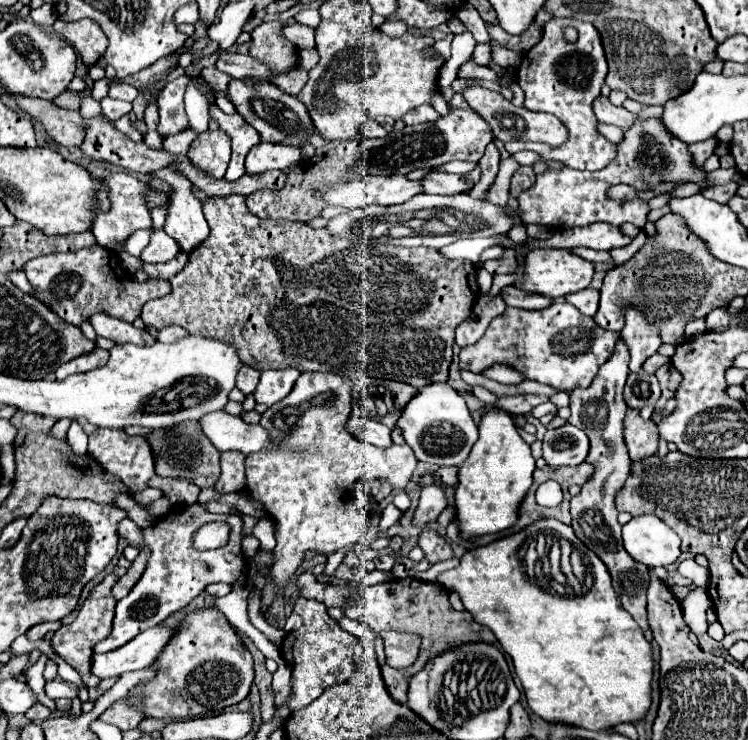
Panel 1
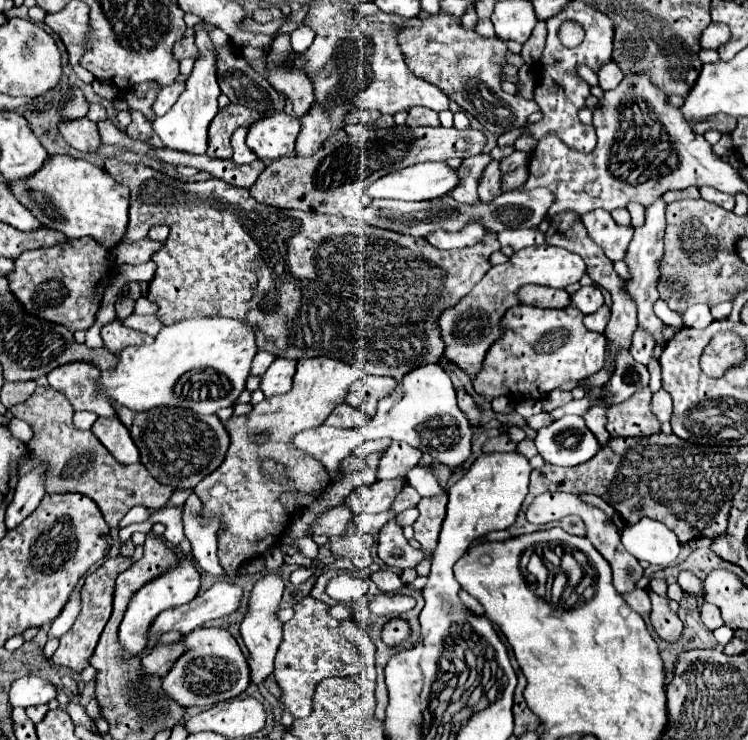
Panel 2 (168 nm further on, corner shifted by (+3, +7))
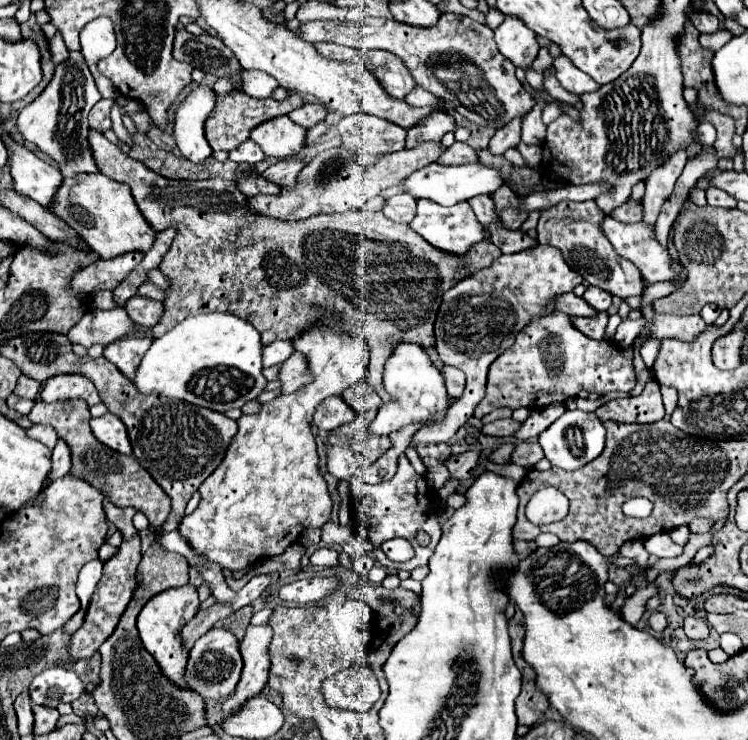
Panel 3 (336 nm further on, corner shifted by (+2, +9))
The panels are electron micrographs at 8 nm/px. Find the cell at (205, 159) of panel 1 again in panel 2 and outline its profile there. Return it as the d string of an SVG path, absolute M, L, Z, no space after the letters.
M226 105L218 111L218 115L210 123L208 133L208 155L218 159L232 157L230 137L238 127L250 127L250 123L262 119L262 113L254 113L254 109L246 109L244 105Z

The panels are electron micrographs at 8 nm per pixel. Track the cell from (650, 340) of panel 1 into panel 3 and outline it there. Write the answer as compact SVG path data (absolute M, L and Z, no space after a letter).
M679 151L667 163L663 163L663 167L657 167L655 173L647 179L645 195L643 195L643 223L647 225L657 223L661 207L671 197L673 185L681 175L685 163L687 163L687 155L685 151Z

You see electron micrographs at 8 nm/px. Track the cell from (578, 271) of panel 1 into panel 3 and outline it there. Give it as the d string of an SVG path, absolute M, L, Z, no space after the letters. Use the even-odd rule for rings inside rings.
M535 245L531 249L501 255L489 267L473 273L471 277L459 281L451 287L441 301L437 321L435 321L435 337L437 337L437 353L445 365L457 367L465 373L467 385L451 409L447 411L447 419L439 423L439 427L419 429L413 437L409 447L417 447L419 443L445 443L449 441L461 425L473 415L473 409L485 395L487 371L489 365L499 357L511 343L515 343L515 335L525 327L533 315L545 315L547 311L555 311L553 297L573 291L583 281L583 277L571 269L561 251L551 245ZM469 297L483 297L483 299L463 299Z

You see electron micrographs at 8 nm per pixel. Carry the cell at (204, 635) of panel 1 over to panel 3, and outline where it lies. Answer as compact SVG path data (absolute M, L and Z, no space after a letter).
M209 629L191 647L183 679L187 687L191 687L203 699L225 699L235 691L241 677L241 669L243 659L239 655L239 641L235 639L235 635L225 629Z

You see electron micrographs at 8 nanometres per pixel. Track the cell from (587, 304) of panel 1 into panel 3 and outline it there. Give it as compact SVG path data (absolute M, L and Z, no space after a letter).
M591 285L587 287L583 299L597 311L607 311L609 305L611 305L611 295L607 291L603 291L599 287L591 287Z

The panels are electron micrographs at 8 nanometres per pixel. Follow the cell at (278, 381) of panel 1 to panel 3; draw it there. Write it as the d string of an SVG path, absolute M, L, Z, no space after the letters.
M295 351L279 369L279 381L281 381L281 393L293 393L305 383L311 381L311 373L307 371L305 355Z

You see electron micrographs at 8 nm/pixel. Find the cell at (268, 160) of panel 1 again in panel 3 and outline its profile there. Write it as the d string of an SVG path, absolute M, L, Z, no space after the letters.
M287 115L273 117L251 131L251 139L263 149L265 157L287 159L301 151L307 129L293 123Z

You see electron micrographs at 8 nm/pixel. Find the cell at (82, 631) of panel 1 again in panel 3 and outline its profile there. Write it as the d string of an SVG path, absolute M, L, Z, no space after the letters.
M105 499L105 515L107 519L123 533L123 543L119 545L119 553L113 555L109 561L105 561L103 565L103 575L97 583L97 589L93 593L93 599L91 599L91 605L85 613L85 621L83 625L71 635L71 641L67 645L67 651L73 659L91 659L93 653L99 649L99 645L115 631L115 623L119 623L119 615L121 611L127 607L127 603L131 601L131 591L137 587L137 581L135 581L135 571L137 571L137 565L141 561L141 543L139 543L139 535L131 523L133 515L137 513L135 507L125 507L125 509L117 509L115 505L111 505L107 499Z

